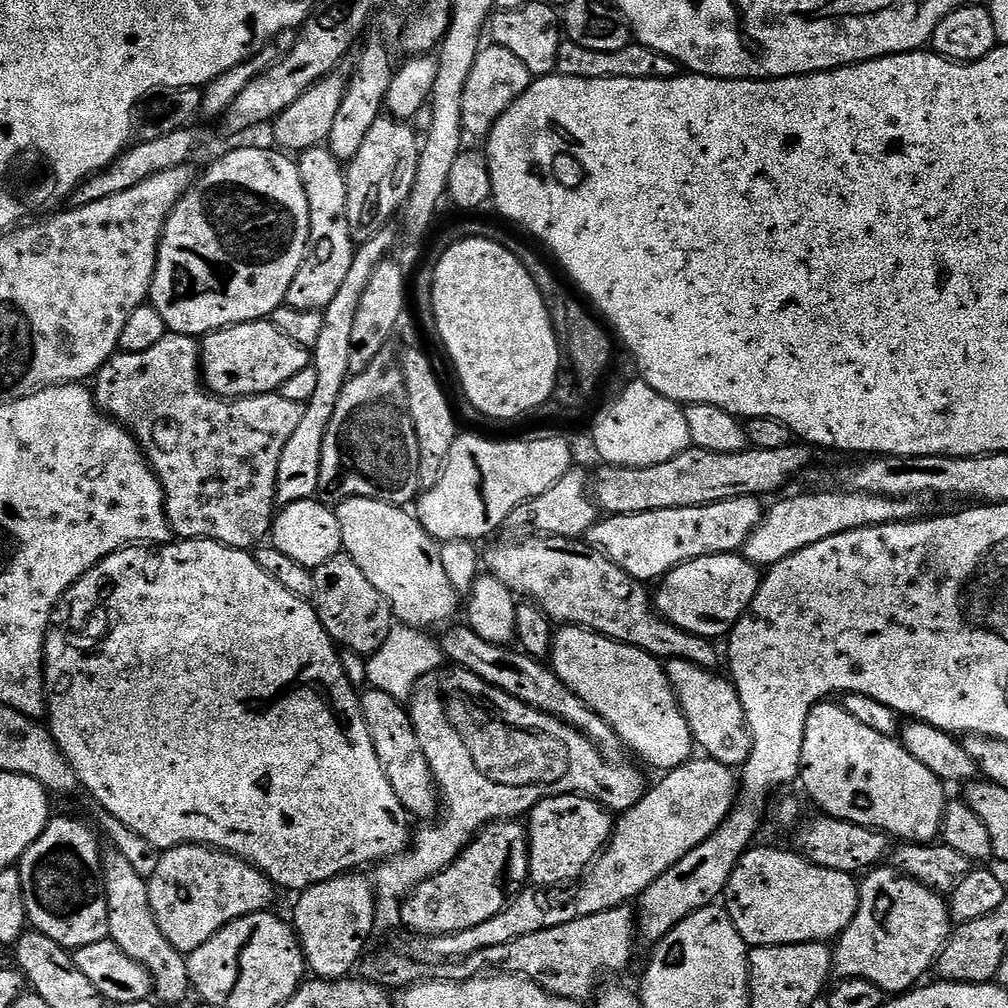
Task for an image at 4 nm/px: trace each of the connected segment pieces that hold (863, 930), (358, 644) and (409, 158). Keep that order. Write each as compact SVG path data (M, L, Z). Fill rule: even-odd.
M891 866L871 869L859 885L858 910L834 944L835 975L866 978L886 994L903 994L917 987L925 979L923 976L933 971L954 927L949 905L941 893L930 891Z
M347 554L330 558L330 562L322 562L322 566L312 569L312 577L314 594L310 603L328 631L328 637L341 649L357 652L365 658L371 657L386 642L394 625L390 602L378 594L378 589Z
M381 118L370 126L370 131L358 149L358 154L346 164L346 218L350 222L350 234L357 245L365 244L374 234L389 227L392 215L403 209L408 203L408 195L412 192L414 178L418 174L420 161L421 137L411 123L395 118Z

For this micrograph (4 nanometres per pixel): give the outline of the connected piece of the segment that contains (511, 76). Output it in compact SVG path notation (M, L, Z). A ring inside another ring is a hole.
M492 44L481 47L478 58L474 62L474 70L470 70L470 78L466 78L466 90L462 90L462 122L464 131L469 137L487 137L492 127L506 114L506 110L523 92L532 85L533 77L521 60L514 58L510 50Z

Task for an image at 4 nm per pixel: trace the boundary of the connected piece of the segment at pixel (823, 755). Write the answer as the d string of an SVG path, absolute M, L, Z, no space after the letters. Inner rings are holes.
M836 702L815 704L806 718L806 734L802 738L802 762L800 763L799 783L804 783L808 796L821 809L825 816L833 816L846 822L854 822L858 826L877 828L889 838L900 842L927 844L935 841L940 834L946 799L945 785L920 765L916 759L910 758L899 739L883 736L870 726L862 726L858 718L846 714L846 710Z

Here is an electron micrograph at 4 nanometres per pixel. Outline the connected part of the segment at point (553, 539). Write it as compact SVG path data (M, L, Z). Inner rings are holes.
M544 536L543 538L536 538L540 540L524 540L521 544L496 544L489 552L486 552L486 568L487 571L494 578L498 578L498 582L505 584L510 591L515 592L517 597L527 598L529 601L535 602L539 607L543 608L548 619L555 622L560 626L575 626L578 628L586 628L590 632L599 632L601 636L609 636L611 640L621 640L624 644L629 644L635 648L641 648L642 651L650 653L661 662L669 660L689 660L698 666L712 670L717 666L716 663L721 663L722 656L716 653L716 648L711 639L706 636L691 636L688 632L683 632L680 628L675 628L673 624L665 622L658 615L655 607L650 603L650 592L647 592L645 585L641 581L634 580L632 577L627 576L621 568L614 566L614 562L610 562L610 558L606 558L601 552L595 552L588 543L581 542L576 538L569 538L566 536Z

